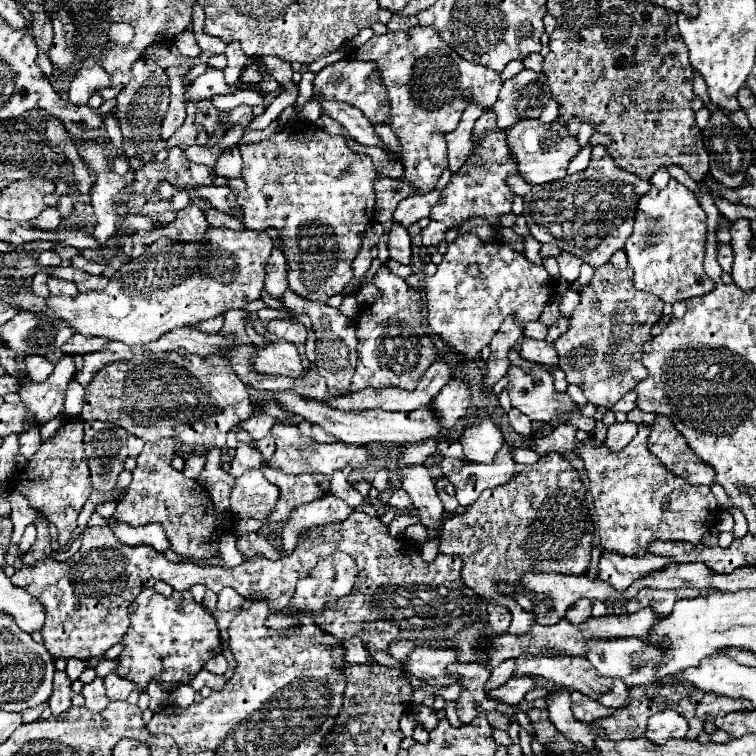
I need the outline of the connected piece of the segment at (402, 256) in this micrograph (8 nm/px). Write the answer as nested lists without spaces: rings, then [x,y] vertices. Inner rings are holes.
[[[399,222],[391,224],[387,248],[389,248],[389,258],[391,260],[397,260],[401,264],[409,264],[409,258],[411,258],[411,238],[409,238],[407,228],[401,226]]]

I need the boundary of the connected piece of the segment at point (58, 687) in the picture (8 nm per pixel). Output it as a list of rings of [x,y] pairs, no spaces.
[[[55,670],[55,678],[53,678],[53,694],[49,698],[49,706],[53,710],[53,716],[59,716],[61,712],[65,712],[71,706],[71,680],[67,678],[65,672]]]

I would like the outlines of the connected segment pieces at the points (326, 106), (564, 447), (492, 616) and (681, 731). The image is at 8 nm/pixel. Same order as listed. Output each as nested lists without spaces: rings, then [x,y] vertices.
[[[323,100],[321,104],[323,104],[323,114],[337,120],[349,132],[349,136],[355,138],[359,144],[385,148],[383,140],[375,134],[373,124],[357,108],[351,108],[351,104],[345,102],[331,102],[331,100],[327,102]]]
[[[561,424],[557,428],[553,428],[551,434],[547,434],[545,438],[533,438],[531,448],[537,450],[541,456],[555,450],[555,452],[571,452],[575,448],[575,428],[571,428],[571,424]]]
[[[487,604],[487,612],[489,612],[489,618],[487,618],[487,624],[489,624],[489,630],[501,634],[509,628],[511,624],[511,610],[503,604]]]
[[[667,708],[649,718],[645,736],[655,744],[665,744],[669,738],[685,738],[687,732],[689,732],[687,720],[675,710]]]

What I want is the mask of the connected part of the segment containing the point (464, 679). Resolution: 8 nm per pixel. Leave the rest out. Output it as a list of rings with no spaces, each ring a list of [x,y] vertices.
[[[455,662],[455,668],[451,668],[451,672],[461,676],[461,684],[463,684],[463,692],[457,698],[457,716],[459,720],[471,722],[480,712],[488,712],[492,710],[499,711],[510,718],[518,712],[527,712],[531,708],[546,708],[545,698],[537,699],[533,702],[523,700],[517,706],[509,706],[507,704],[499,704],[485,696],[483,684],[489,678],[489,668],[485,668],[479,662]]]

